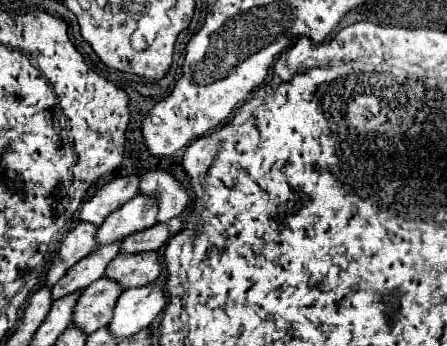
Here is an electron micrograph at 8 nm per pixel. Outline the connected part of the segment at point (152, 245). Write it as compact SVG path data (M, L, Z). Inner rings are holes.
M174 217L166 223L156 223L150 229L136 231L122 241L120 253L142 253L142 251L158 251L162 249L180 229L184 227L184 221L180 217Z

